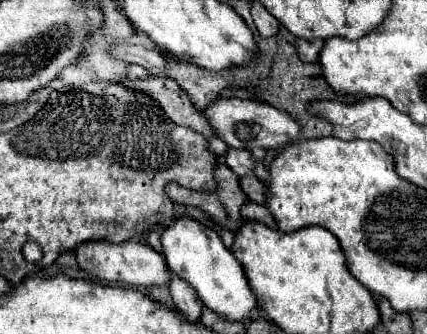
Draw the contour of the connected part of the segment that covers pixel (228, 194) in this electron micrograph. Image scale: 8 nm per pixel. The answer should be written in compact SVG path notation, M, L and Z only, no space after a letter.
M227 164L217 166L215 178L219 182L219 190L205 194L205 192L191 192L179 184L167 184L165 192L167 196L185 206L197 206L203 212L207 212L219 226L237 232L243 226L243 216L241 216L241 206L247 204L247 196L243 194L239 186L239 176L229 170Z

